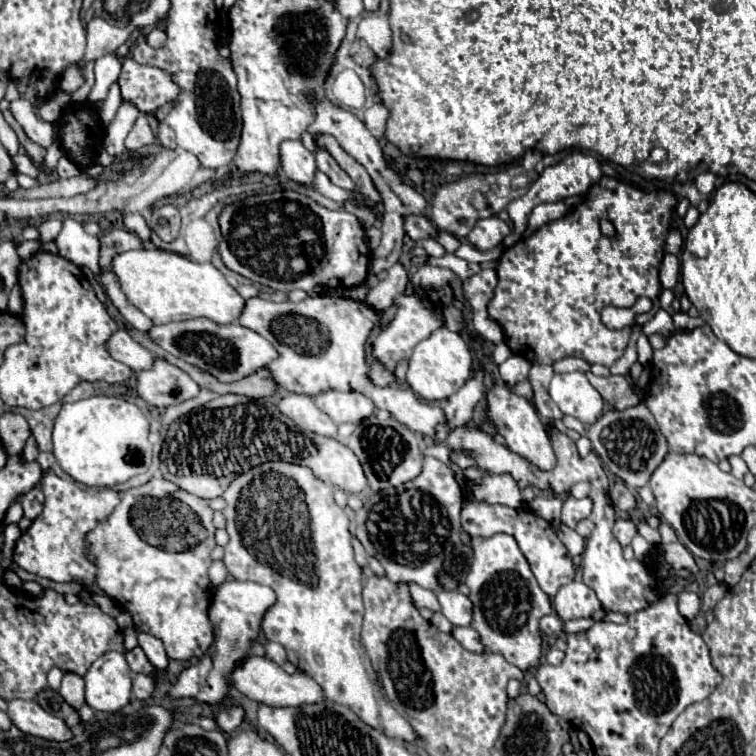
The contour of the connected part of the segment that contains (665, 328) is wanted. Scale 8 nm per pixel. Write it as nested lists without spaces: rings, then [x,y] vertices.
[[[659,309],[659,311],[655,313],[655,317],[653,317],[649,323],[643,325],[643,333],[647,336],[652,333],[659,333],[659,335],[663,335],[663,337],[669,337],[669,335],[673,333],[673,329],[675,329],[673,317],[671,317],[671,313],[665,311],[665,309]]]

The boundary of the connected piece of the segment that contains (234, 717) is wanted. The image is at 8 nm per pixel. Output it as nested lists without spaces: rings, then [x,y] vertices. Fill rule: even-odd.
[[[233,705],[229,709],[221,709],[221,713],[217,715],[217,725],[223,733],[231,733],[235,731],[243,721],[243,709],[239,705]]]

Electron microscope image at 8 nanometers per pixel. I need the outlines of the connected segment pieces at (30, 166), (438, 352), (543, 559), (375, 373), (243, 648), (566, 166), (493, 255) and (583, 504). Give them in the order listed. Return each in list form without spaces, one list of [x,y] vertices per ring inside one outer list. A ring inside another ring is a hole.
[[[17,153],[17,155],[13,157],[13,163],[15,163],[15,169],[17,169],[19,173],[31,175],[31,177],[37,177],[37,175],[39,175],[37,165],[35,165],[35,163],[31,161],[31,157],[25,155],[25,153]]]
[[[441,327],[413,349],[413,355],[409,357],[407,383],[423,401],[441,401],[459,391],[459,387],[463,387],[463,383],[471,375],[471,365],[473,357],[463,337],[449,331],[447,327]]]
[[[465,501],[465,503],[467,505],[463,505],[463,511],[461,511],[461,529],[469,537],[481,537],[481,539],[487,539],[495,533],[507,533],[515,537],[521,553],[531,565],[533,575],[537,577],[539,587],[549,597],[555,597],[559,587],[575,579],[575,565],[571,561],[571,555],[567,553],[565,545],[561,543],[561,539],[557,537],[549,521],[541,519],[531,509],[511,509],[507,505],[491,505],[487,501]]]
[[[371,355],[367,357],[367,367],[371,367],[371,381],[373,381],[377,387],[387,387],[387,385],[395,383],[395,377],[393,377],[391,373],[387,373],[385,367],[383,367],[377,359],[373,359]]]
[[[235,579],[221,583],[213,593],[213,601],[209,609],[209,617],[215,633],[213,645],[199,659],[197,665],[181,671],[177,683],[169,691],[171,697],[191,697],[207,705],[221,705],[229,693],[231,673],[249,655],[251,641],[259,639],[263,611],[267,611],[271,603],[275,603],[275,593],[265,585],[251,581],[235,581]]]
[[[575,151],[575,153],[567,155],[563,161],[559,161],[557,165],[547,167],[547,169],[539,175],[539,179],[529,187],[529,191],[527,191],[523,197],[519,197],[519,199],[515,199],[515,201],[509,203],[507,213],[509,213],[509,217],[511,217],[511,221],[513,221],[515,225],[513,225],[513,235],[509,235],[509,237],[503,241],[503,245],[511,247],[511,245],[515,245],[515,243],[521,239],[521,233],[525,231],[527,215],[531,213],[531,209],[533,209],[535,205],[545,203],[545,201],[561,201],[561,199],[567,199],[567,197],[587,195],[587,191],[589,191],[595,183],[599,183],[601,177],[603,177],[603,173],[601,173],[599,161],[597,161],[593,155],[585,155],[585,153],[581,153],[581,151]]]
[[[463,241],[461,247],[455,251],[457,257],[461,257],[461,259],[465,259],[465,261],[473,261],[473,263],[497,261],[501,253],[503,253],[503,247],[495,247],[495,249],[491,249],[491,251],[479,251],[479,249],[471,247],[467,241]]]
[[[567,497],[565,503],[563,503],[563,511],[561,511],[561,521],[575,529],[577,521],[581,521],[583,517],[589,517],[591,515],[591,509],[593,509],[593,503],[589,497],[583,497],[583,499],[573,499],[573,497]]]

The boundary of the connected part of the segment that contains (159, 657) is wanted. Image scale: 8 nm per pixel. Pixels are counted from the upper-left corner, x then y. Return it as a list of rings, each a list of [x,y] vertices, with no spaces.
[[[139,633],[139,647],[145,651],[147,659],[149,659],[159,671],[163,671],[163,669],[167,667],[169,659],[167,659],[167,655],[165,655],[163,643],[161,643],[157,637],[153,637],[153,635],[149,635],[149,633]]]

